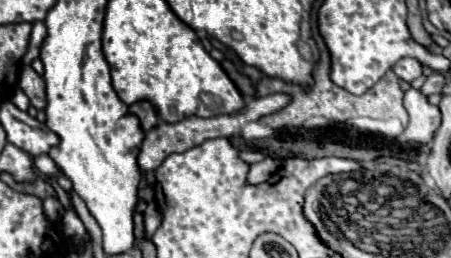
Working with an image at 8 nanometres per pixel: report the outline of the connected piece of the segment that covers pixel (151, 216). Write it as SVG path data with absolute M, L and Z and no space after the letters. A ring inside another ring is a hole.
M148 204L146 212L144 212L144 224L146 224L146 236L152 238L152 234L156 232L156 228L160 226L160 212L158 212L158 206L156 204Z

